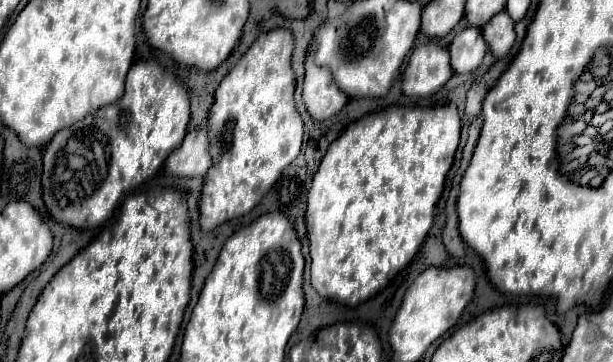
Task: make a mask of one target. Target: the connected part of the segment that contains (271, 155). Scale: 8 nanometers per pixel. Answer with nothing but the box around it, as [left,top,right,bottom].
[200,29,304,231]

